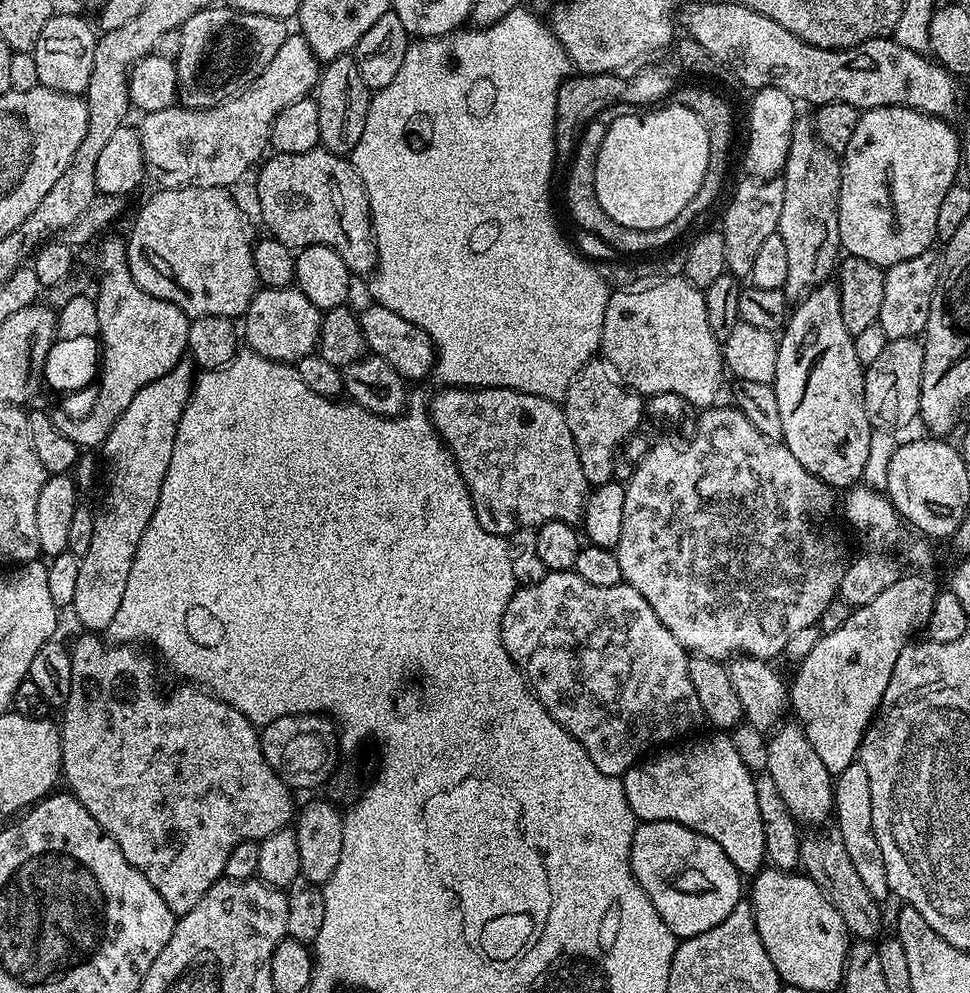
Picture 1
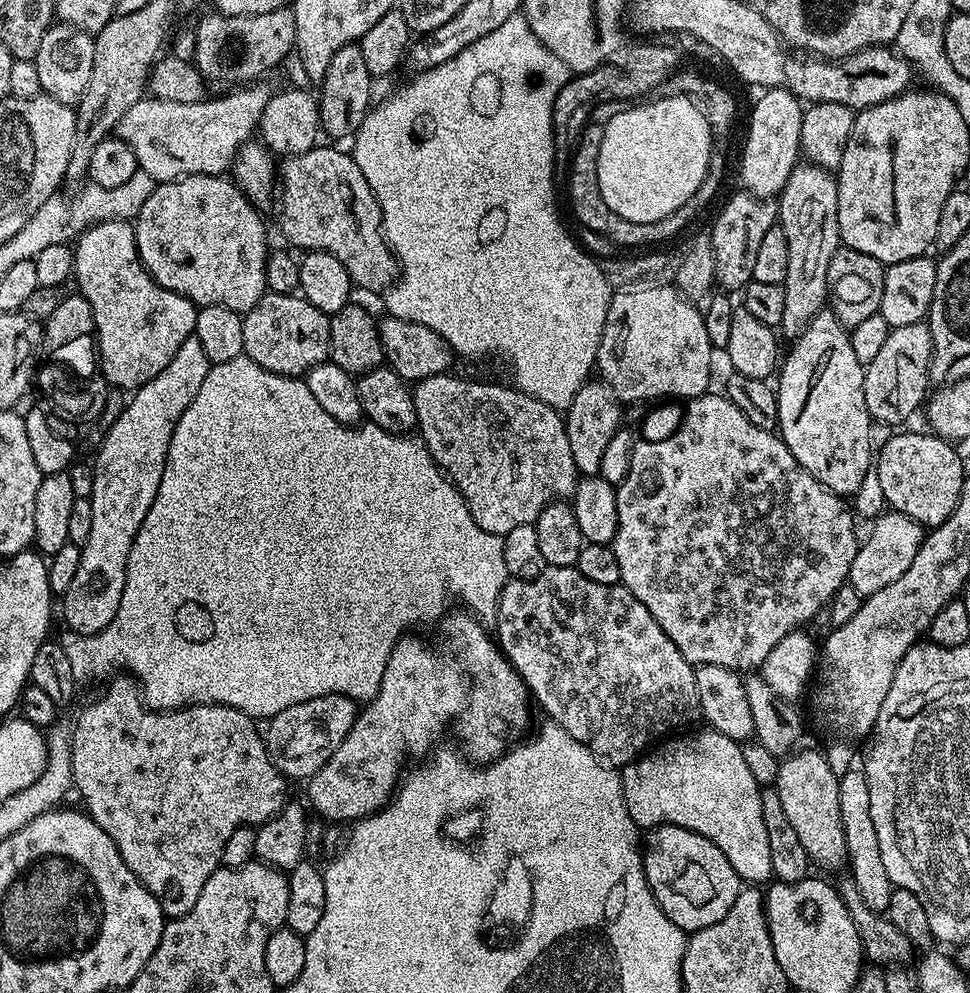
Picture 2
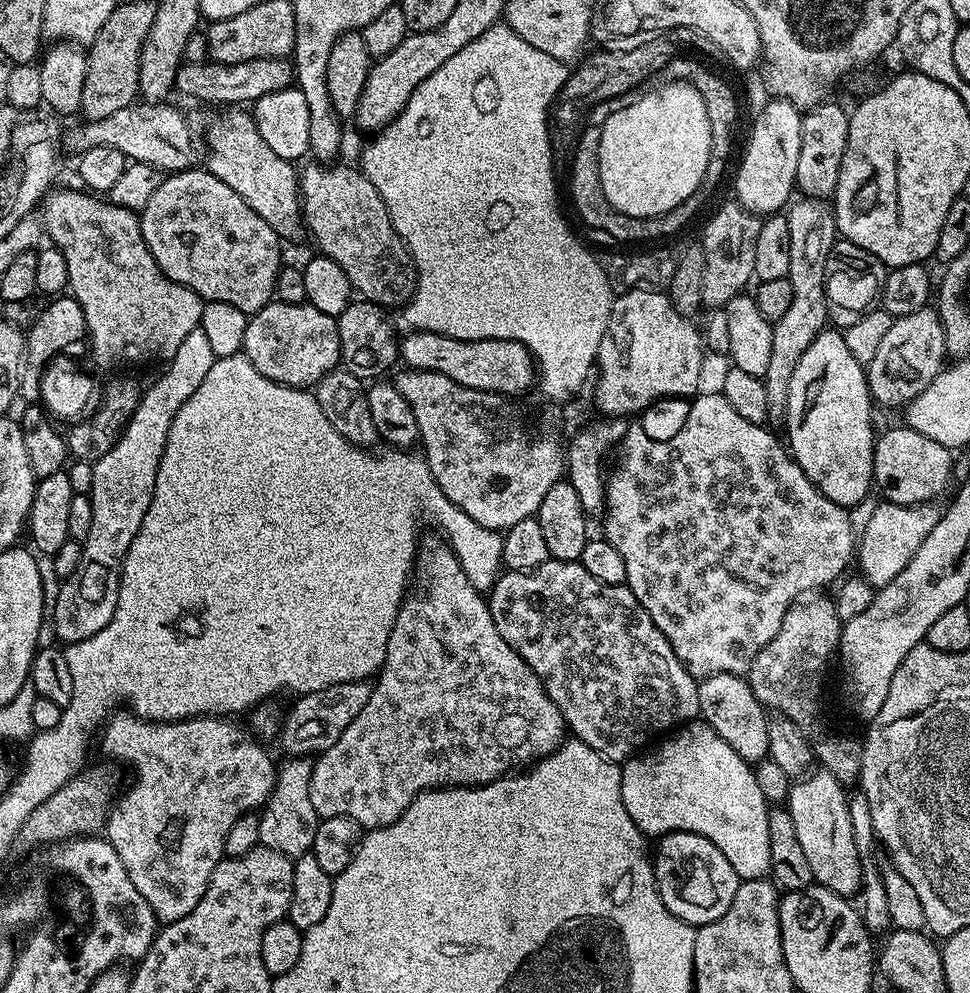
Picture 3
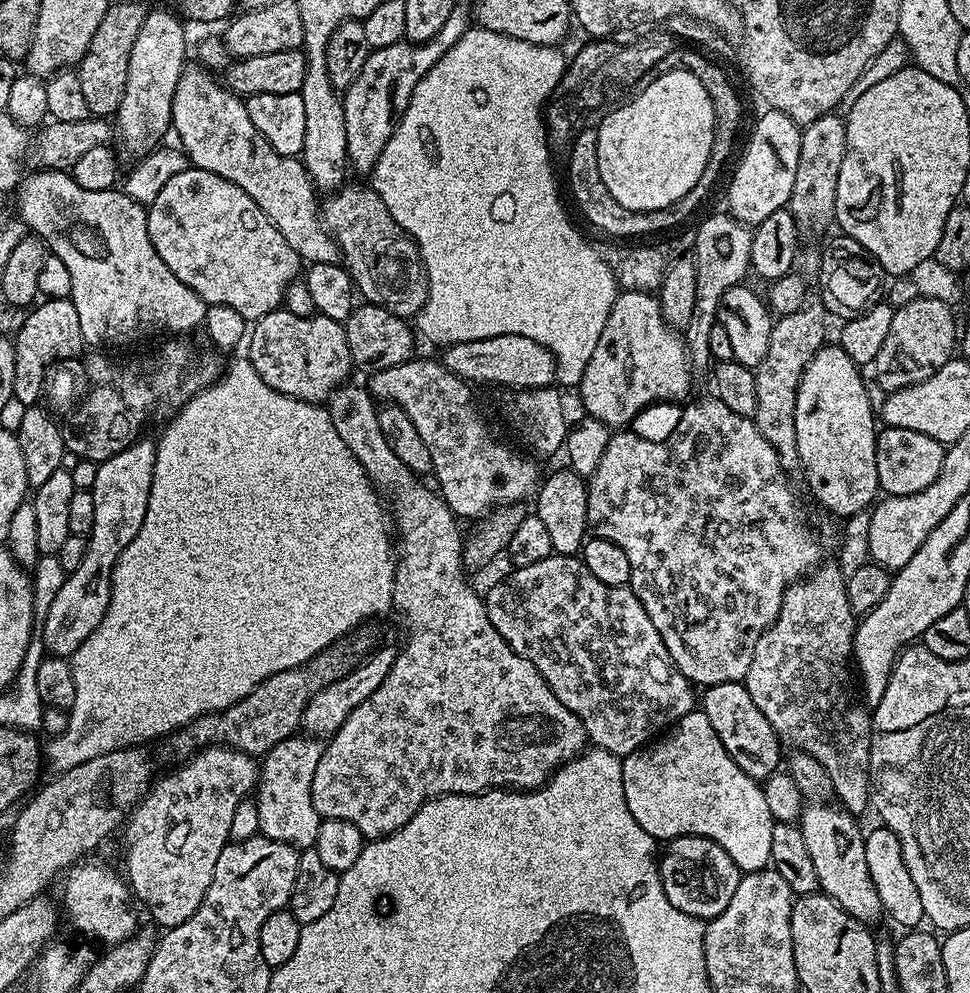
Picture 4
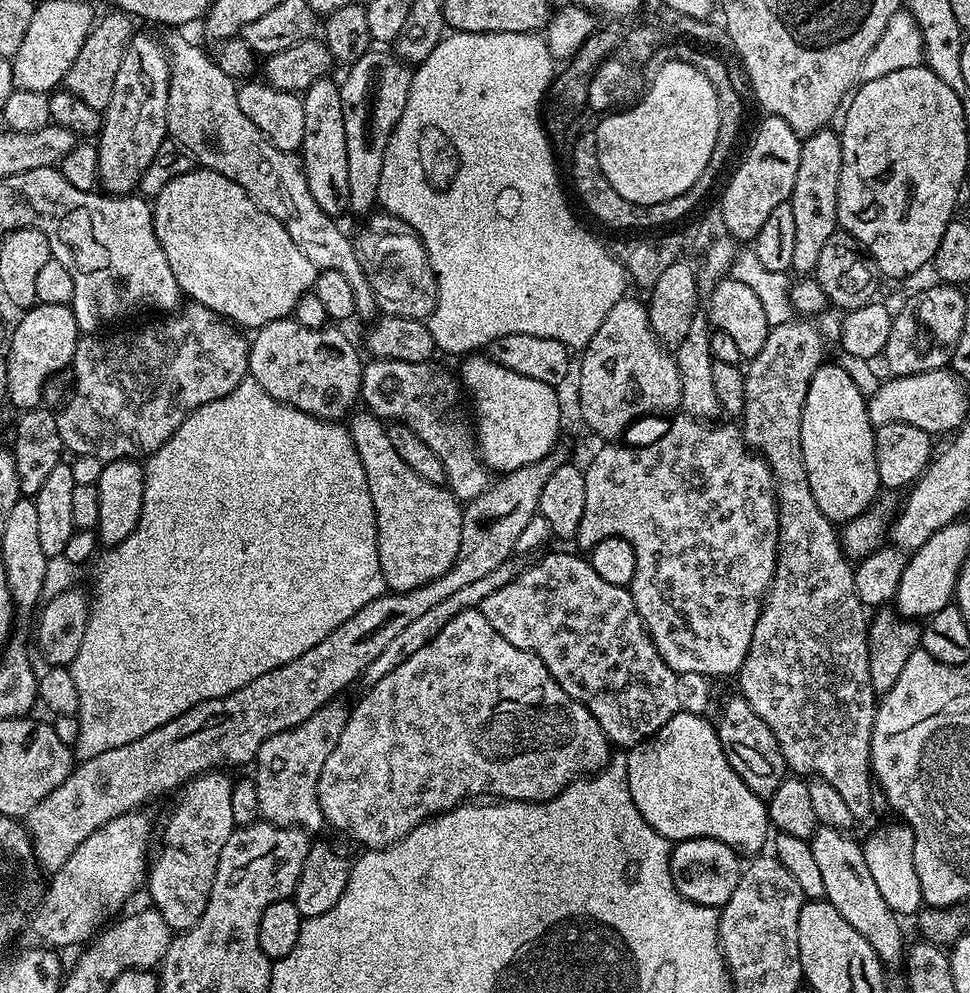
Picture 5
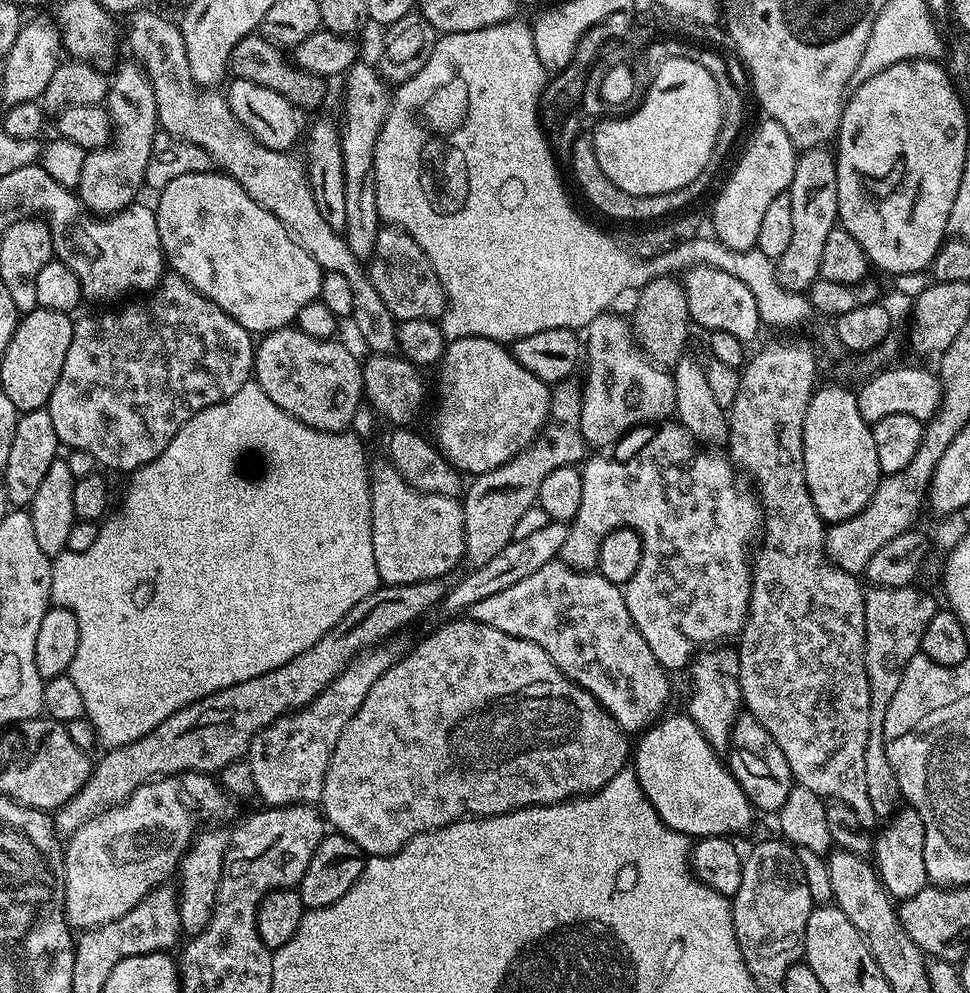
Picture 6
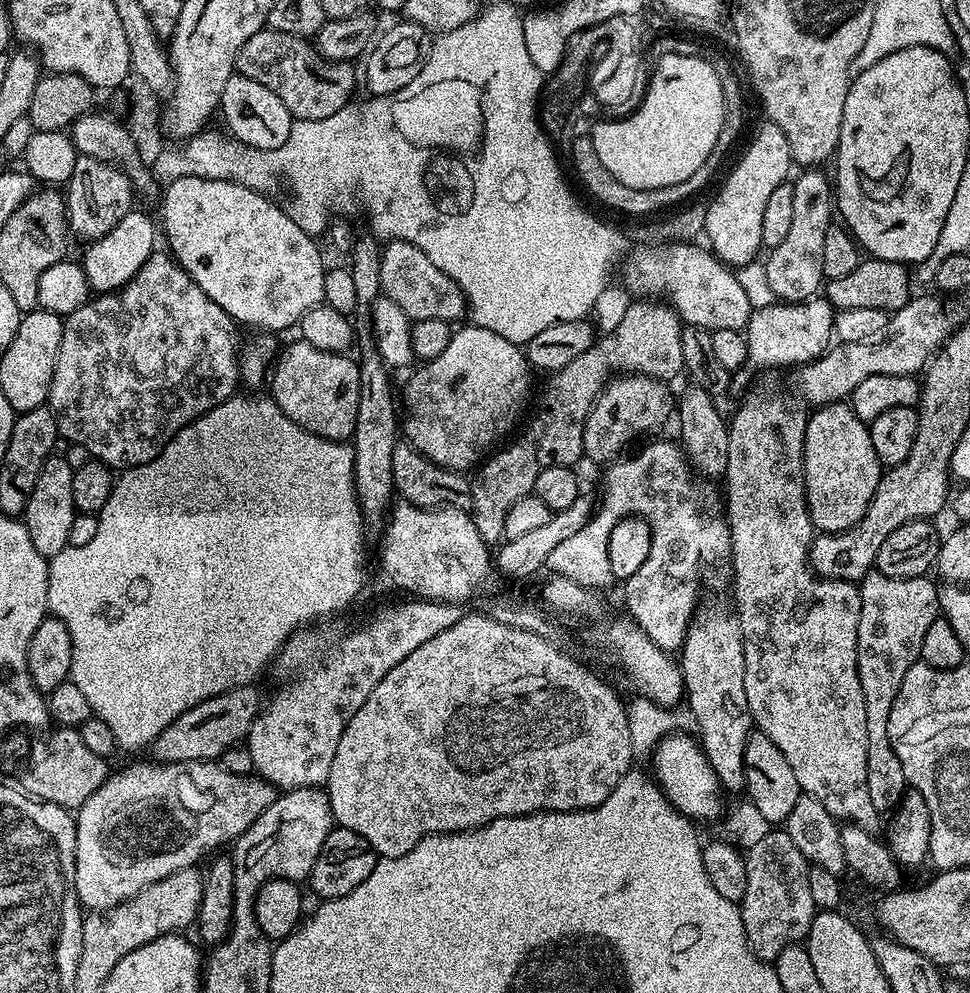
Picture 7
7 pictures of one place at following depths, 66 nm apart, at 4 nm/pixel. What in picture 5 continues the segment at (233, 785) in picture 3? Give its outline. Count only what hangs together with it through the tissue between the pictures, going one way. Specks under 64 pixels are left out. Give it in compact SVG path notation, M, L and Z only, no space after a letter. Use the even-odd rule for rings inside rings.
M213 770L194 776L179 789L180 797L164 824L164 837L160 840L160 849L155 849L148 866L146 893L151 907L166 918L166 922L177 933L192 928L214 886L214 874L218 870L218 858L226 838L237 827L234 822L234 810L230 810L230 794L233 777L227 771Z

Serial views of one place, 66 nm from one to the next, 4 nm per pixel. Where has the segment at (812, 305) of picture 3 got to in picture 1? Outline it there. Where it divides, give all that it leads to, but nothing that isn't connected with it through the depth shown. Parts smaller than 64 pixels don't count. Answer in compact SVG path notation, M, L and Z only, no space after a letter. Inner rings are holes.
M797 119L782 173L784 197L778 229L786 246L787 273L783 289L784 297L790 302L803 300L825 283L835 273L841 259L838 230L840 165L837 153L830 151L816 136L811 119Z

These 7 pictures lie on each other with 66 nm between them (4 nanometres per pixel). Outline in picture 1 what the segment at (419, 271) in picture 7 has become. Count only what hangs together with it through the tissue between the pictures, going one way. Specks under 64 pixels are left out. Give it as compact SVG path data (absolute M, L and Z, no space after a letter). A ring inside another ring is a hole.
M323 146L311 148L302 154L276 152L270 156L259 165L260 173L258 168L255 176L260 216L272 231L269 232L271 239L293 250L315 244L330 246L330 250L334 250L334 254L346 262L349 272L371 273L376 267L372 211L366 186L351 159L335 156Z

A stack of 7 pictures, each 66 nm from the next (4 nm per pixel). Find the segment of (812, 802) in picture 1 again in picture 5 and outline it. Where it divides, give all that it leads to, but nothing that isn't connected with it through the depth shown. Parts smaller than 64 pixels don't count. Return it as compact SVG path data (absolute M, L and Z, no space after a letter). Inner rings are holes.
M820 826L817 827L816 832L810 838L814 861L818 865L820 873L822 873L822 881L825 887L823 899L832 904L834 910L838 910L838 914L842 914L842 918L846 918L846 922L850 922L850 926L854 926L854 930L858 930L858 934L862 934L862 938L866 938L866 942L870 942L874 954L878 954L881 964L891 966L891 964L898 963L899 960L901 963L906 956L904 932L900 929L901 921L896 913L890 910L890 906L886 906L886 898L882 898L882 893L878 891L878 882L874 882L874 877L870 875L870 866L866 866L861 841L859 839L851 840L848 835L847 831L839 832L833 828Z

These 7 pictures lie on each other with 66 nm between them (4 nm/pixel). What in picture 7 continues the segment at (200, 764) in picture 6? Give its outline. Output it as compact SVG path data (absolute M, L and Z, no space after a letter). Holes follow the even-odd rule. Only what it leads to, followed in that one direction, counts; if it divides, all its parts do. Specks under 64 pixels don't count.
M244 684L241 688L231 688L217 696L206 698L202 702L198 702L198 706L186 710L178 718L174 718L174 722L170 722L170 726L166 726L162 730L162 734L158 734L158 738L152 741L150 752L156 755L153 757L157 761L165 763L174 760L219 761L224 751L239 745L247 737L252 720L261 707L262 699L260 700L260 692L252 684Z

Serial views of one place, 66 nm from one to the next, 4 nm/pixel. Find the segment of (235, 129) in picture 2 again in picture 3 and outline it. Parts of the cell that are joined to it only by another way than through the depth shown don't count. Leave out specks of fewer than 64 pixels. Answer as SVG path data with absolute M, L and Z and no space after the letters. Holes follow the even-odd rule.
M134 102L129 108L118 110L118 114L110 114L110 118L84 120L73 128L65 127L62 132L62 148L73 152L73 157L79 158L86 150L94 150L94 146L114 146L129 161L137 164L149 164L159 172L171 174L185 172L186 169L199 165L202 160L202 140L196 137L196 128L176 108L171 108L168 102Z

